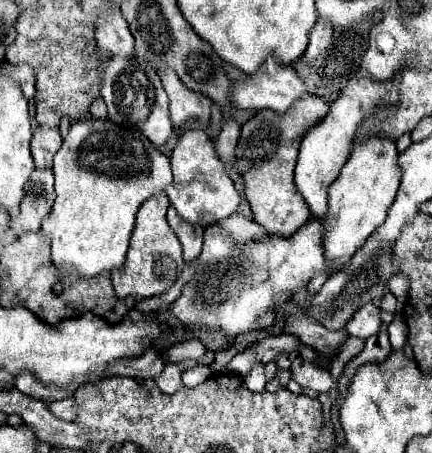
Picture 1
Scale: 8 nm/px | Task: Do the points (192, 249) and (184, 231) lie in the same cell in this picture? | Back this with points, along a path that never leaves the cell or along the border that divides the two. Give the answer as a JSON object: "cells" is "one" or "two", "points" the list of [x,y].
{"cells":"one","points":[[187,240]]}

